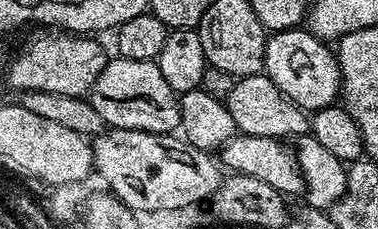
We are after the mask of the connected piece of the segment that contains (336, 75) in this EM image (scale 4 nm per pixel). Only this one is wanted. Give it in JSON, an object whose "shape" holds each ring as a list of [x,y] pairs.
{"shape":[[[295,28],[271,33],[264,52],[265,75],[271,78],[297,106],[307,112],[328,108],[339,101],[342,93],[342,73],[338,67],[338,55],[330,50],[323,39],[311,34],[309,29]]]}

